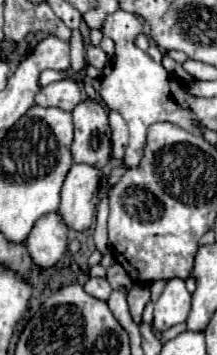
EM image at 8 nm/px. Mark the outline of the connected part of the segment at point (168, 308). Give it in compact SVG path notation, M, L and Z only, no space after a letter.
M171 278L155 304L153 326L163 332L173 324L185 322L191 312L191 294L185 288L185 280Z

